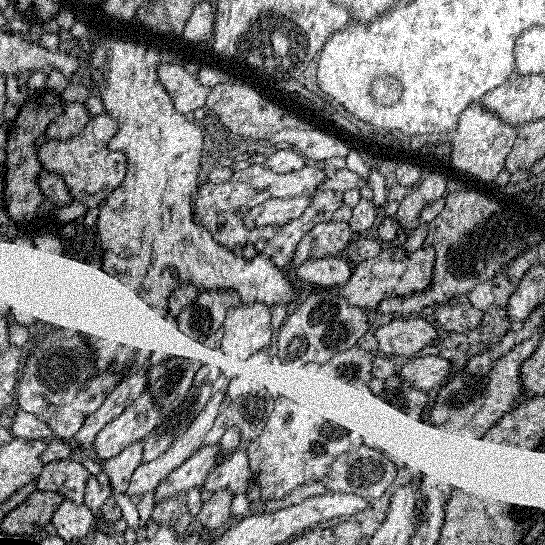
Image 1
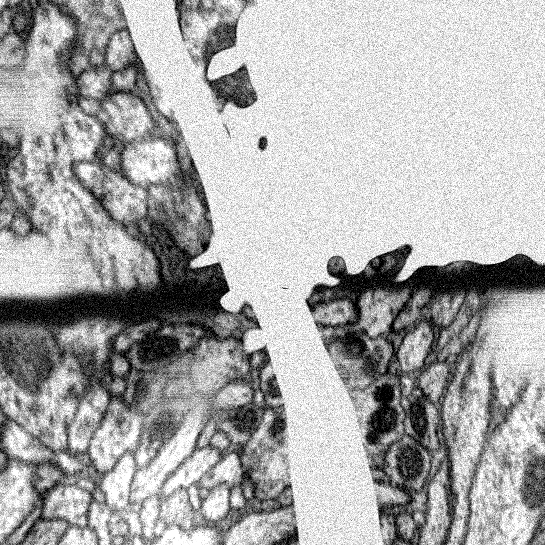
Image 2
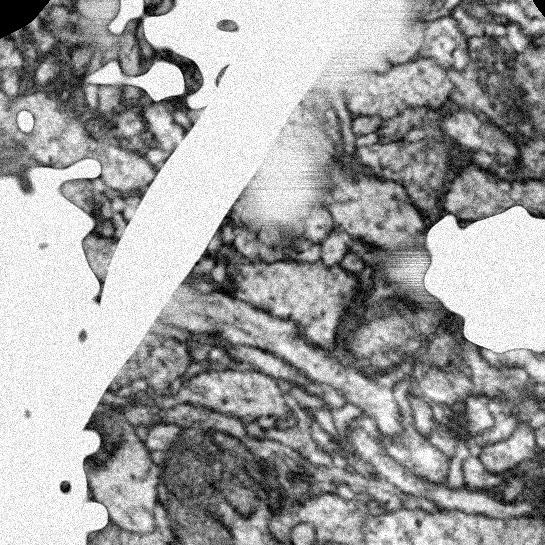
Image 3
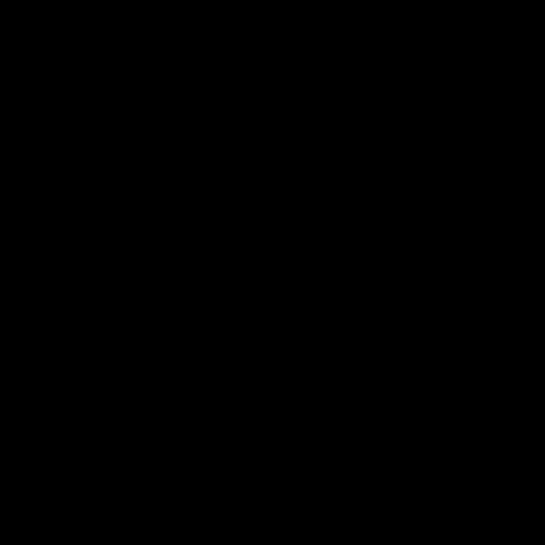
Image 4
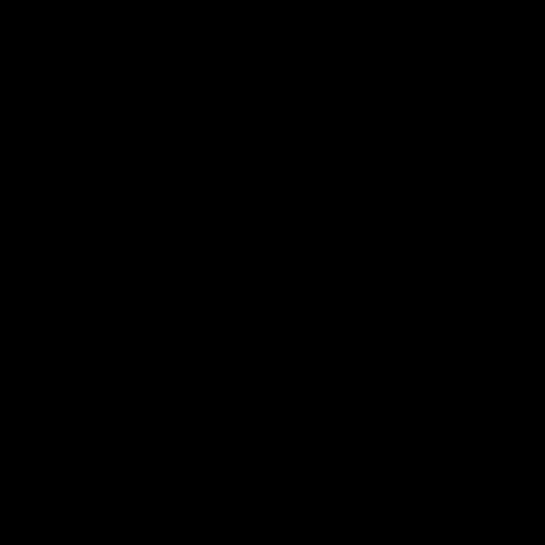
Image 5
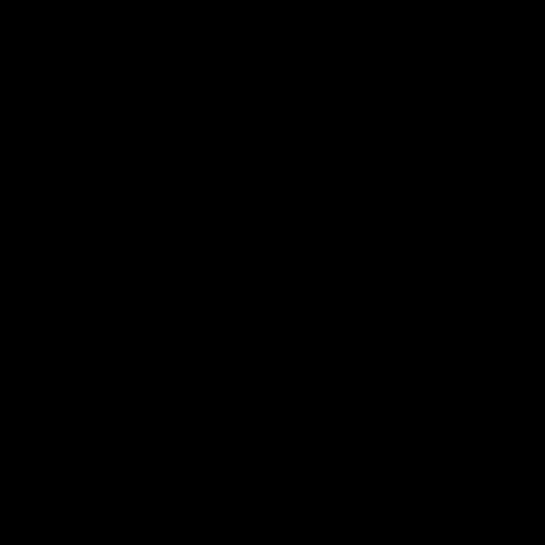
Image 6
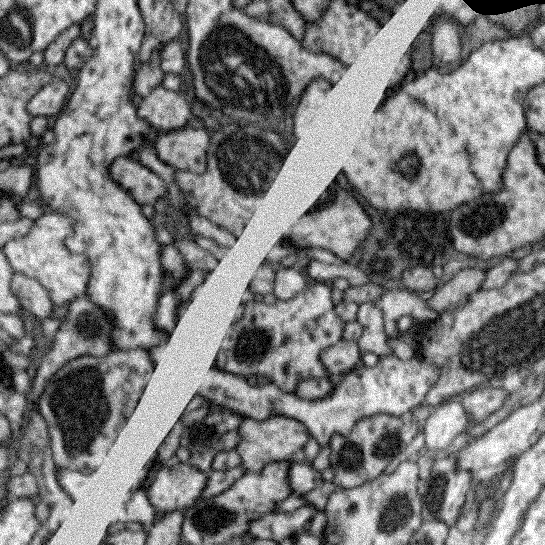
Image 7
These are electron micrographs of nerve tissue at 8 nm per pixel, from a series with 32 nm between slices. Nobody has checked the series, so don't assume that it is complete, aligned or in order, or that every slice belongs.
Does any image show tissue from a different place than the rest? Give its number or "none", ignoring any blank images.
3

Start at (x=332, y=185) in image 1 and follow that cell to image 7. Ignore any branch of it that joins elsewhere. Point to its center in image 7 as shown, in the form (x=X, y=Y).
(x=371, y=293)

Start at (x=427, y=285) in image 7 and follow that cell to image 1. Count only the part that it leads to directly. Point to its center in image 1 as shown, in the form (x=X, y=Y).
(x=408, y=173)

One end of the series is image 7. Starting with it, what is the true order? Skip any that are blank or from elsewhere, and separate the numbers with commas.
7, 2, 1

